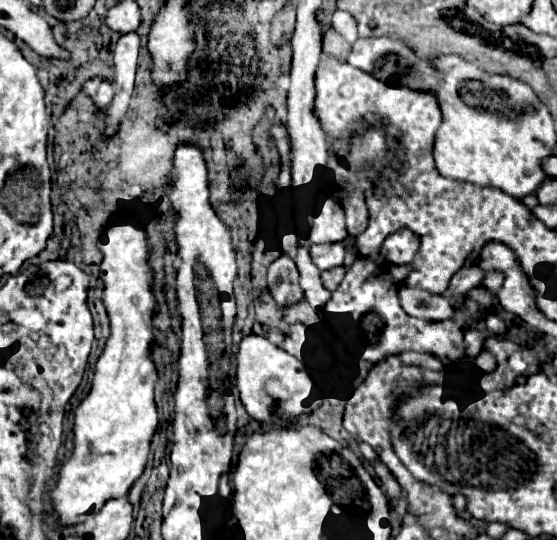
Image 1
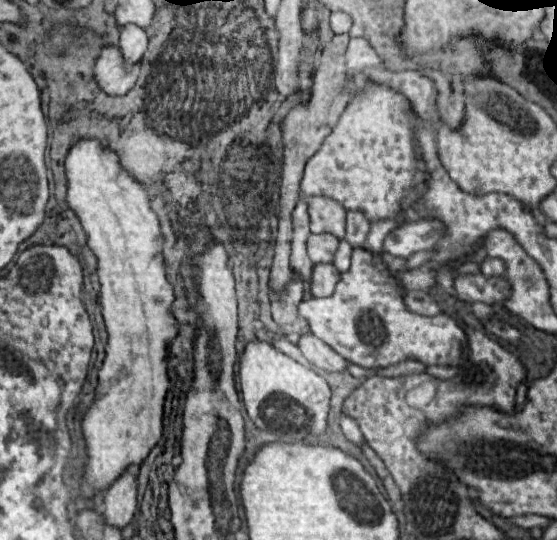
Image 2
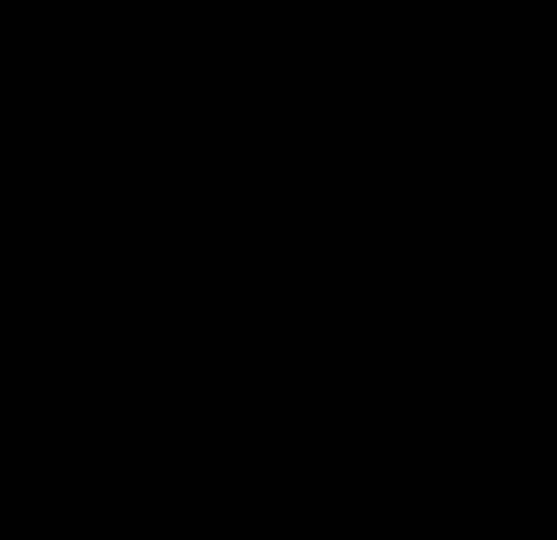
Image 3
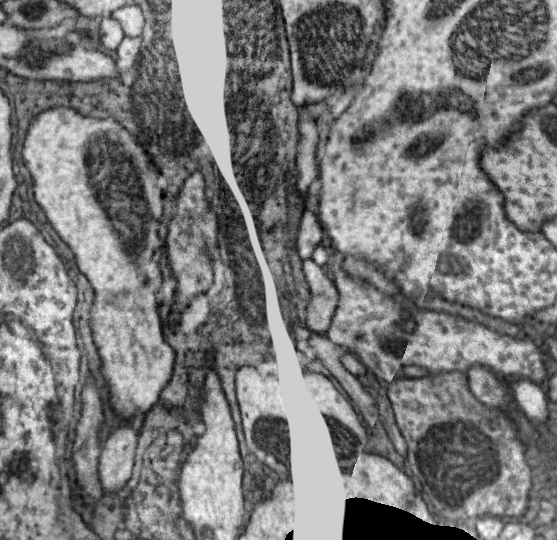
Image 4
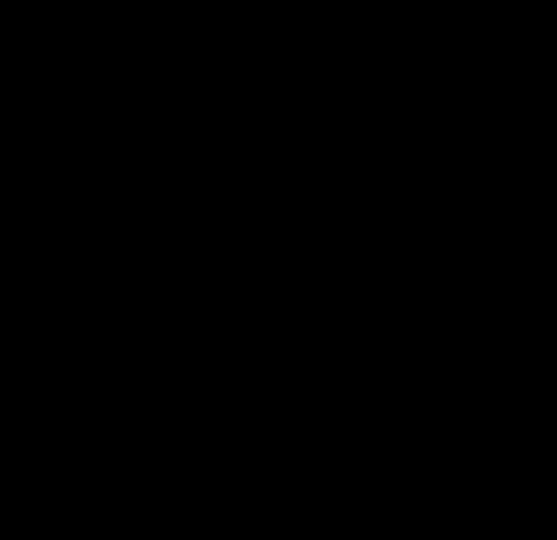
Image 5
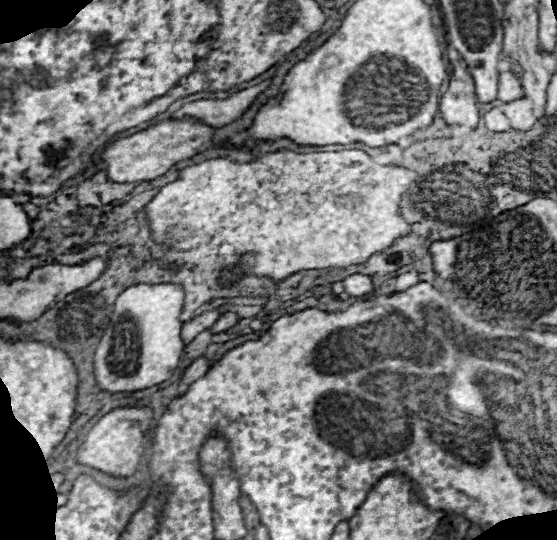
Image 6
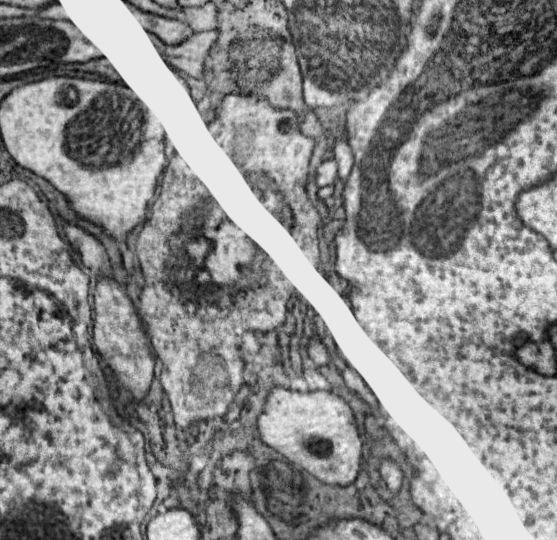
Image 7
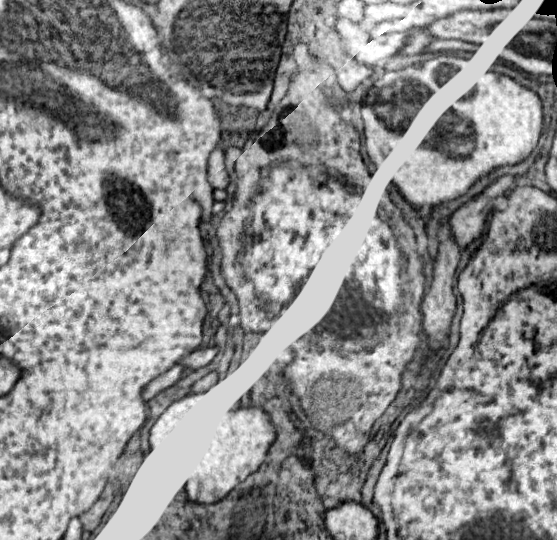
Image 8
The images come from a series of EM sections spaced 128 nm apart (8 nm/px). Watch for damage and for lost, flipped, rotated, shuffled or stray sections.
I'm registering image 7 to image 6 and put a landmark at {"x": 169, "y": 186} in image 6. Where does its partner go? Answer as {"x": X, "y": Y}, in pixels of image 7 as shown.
{"x": 164, "y": 368}

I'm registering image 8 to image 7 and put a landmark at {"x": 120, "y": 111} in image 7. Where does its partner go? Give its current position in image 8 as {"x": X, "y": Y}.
{"x": 403, "y": 100}

